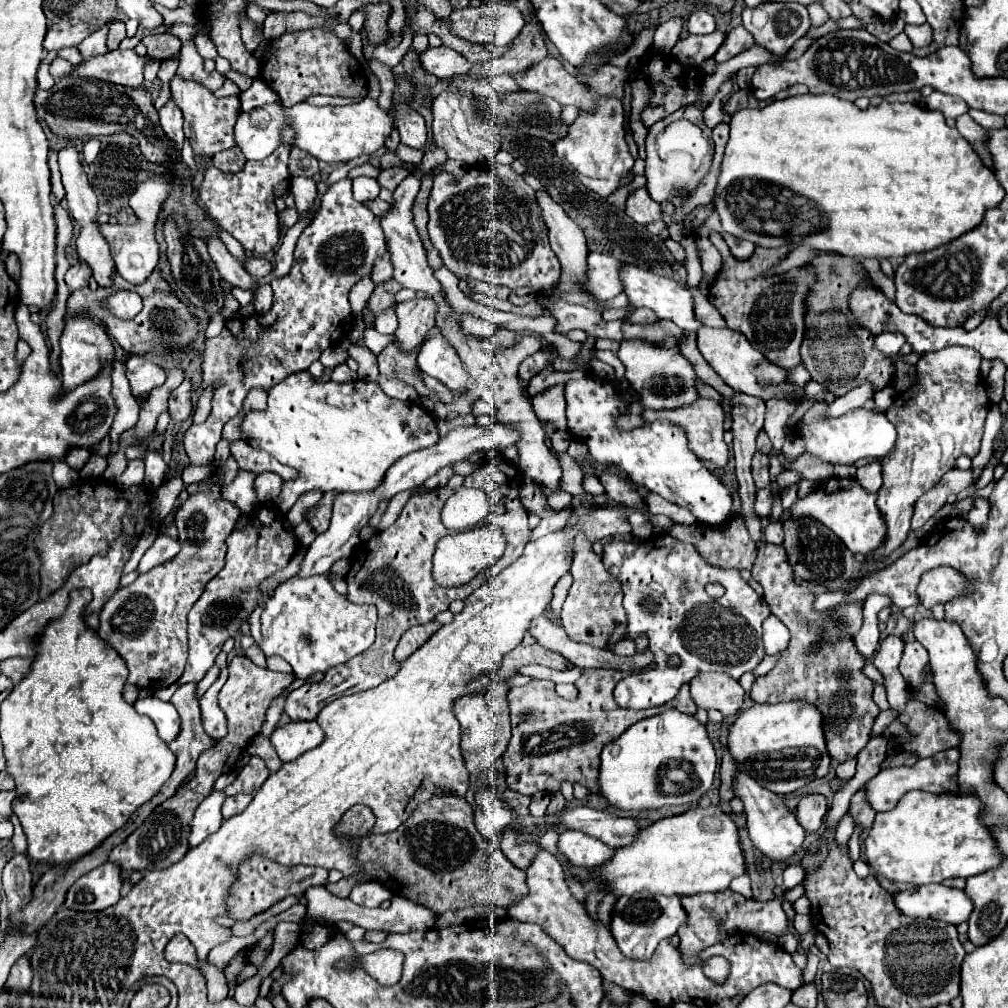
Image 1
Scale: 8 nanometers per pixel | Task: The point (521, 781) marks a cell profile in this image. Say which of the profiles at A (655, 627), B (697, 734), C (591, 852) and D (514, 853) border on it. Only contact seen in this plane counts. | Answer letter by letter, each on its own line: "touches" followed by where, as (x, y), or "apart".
A: touches (615, 698)
B: touches (613, 741)
C: apart
D: apart

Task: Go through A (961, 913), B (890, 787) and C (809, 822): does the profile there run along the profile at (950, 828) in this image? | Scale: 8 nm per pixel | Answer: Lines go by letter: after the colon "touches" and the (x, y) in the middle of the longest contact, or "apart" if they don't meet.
A: touches (924, 884)
B: touches (916, 789)
C: apart

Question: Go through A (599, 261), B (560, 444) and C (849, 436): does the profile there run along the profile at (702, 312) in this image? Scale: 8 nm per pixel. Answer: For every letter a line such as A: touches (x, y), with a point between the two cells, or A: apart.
A: apart
B: apart
C: apart

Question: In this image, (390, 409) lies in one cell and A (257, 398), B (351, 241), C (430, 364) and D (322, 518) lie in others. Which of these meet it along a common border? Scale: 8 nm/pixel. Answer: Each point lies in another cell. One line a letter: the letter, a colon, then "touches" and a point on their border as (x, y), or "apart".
A: touches (259, 409)
B: touches (286, 377)
C: apart
D: touches (331, 491)

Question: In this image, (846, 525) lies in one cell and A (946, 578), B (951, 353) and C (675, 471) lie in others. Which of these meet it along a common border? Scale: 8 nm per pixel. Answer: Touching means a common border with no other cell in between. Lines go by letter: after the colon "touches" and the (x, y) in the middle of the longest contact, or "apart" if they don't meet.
A: apart
B: touches (882, 520)
C: apart

